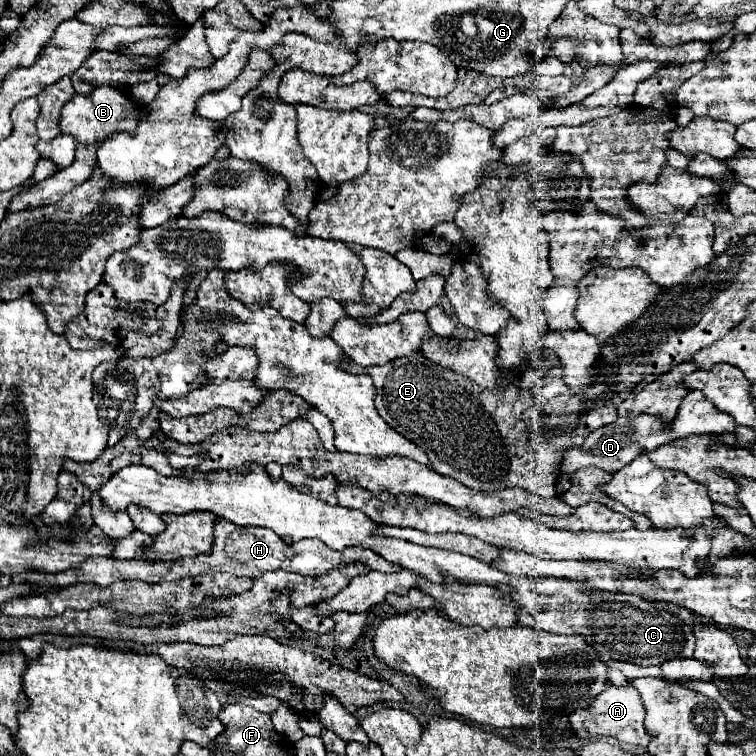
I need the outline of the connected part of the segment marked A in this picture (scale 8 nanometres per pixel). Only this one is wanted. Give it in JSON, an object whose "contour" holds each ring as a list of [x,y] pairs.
{"contour":[[[612,685],[606,691],[602,691],[586,709],[578,709],[570,715],[570,725],[578,733],[578,737],[588,737],[588,739],[612,737],[618,743],[646,747],[652,741],[652,737],[648,733],[644,733],[642,721],[644,721],[644,707],[640,701],[640,693],[636,693],[636,689],[630,685],[626,685],[626,687]]]}

